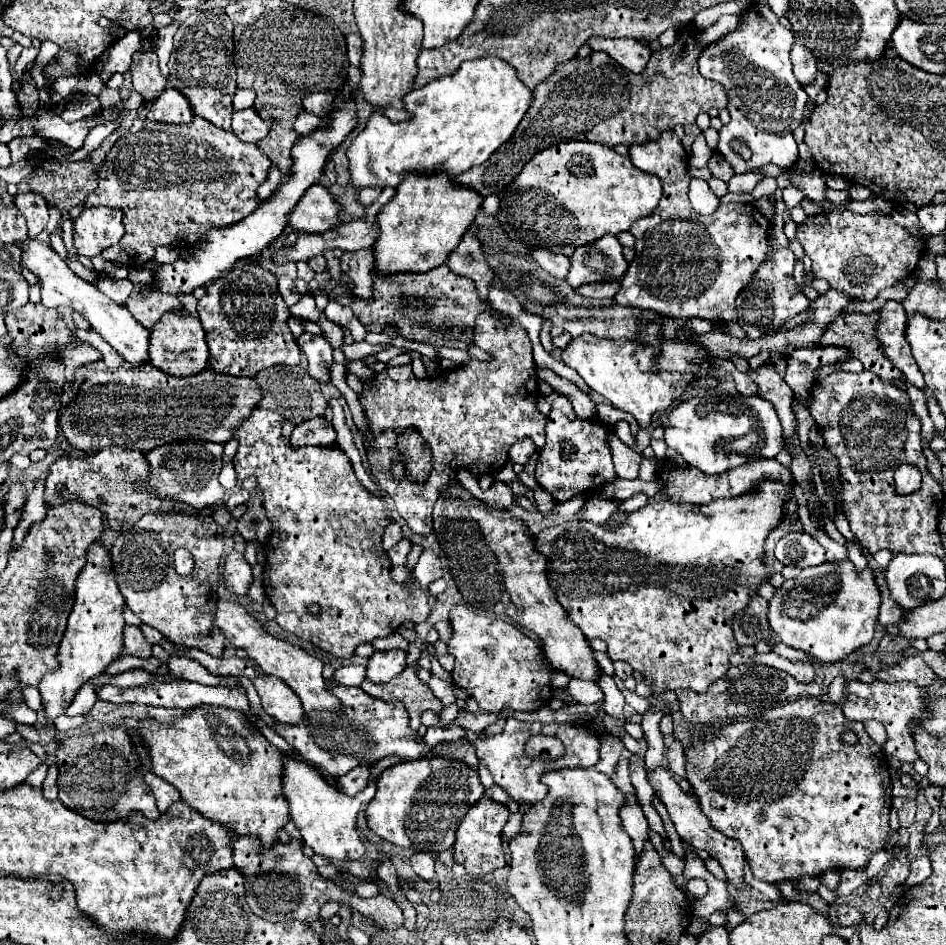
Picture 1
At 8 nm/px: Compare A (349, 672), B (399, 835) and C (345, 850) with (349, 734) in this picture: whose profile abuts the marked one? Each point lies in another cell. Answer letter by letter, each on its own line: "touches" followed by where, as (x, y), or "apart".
A: touches (344, 684)
B: touches (421, 759)
C: touches (309, 763)

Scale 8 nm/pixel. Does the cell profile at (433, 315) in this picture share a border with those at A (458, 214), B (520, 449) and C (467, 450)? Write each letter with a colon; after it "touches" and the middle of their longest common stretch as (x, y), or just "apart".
A: touches (409, 272)
B: apart
C: touches (476, 316)

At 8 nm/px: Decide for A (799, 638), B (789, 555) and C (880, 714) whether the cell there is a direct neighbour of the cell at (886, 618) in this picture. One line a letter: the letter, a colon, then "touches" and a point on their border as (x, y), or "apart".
A: touches (878, 589)
B: apart
C: apart

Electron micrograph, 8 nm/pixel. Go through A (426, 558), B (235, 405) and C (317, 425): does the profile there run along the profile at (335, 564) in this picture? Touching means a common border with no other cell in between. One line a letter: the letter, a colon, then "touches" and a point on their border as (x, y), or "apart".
A: touches (420, 586)
B: touches (242, 422)
C: touches (308, 445)

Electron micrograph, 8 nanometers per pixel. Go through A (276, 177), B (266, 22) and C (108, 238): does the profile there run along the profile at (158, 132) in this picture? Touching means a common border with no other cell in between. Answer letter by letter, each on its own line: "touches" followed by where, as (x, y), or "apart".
A: touches (260, 185)
B: touches (265, 154)
C: touches (123, 233)

